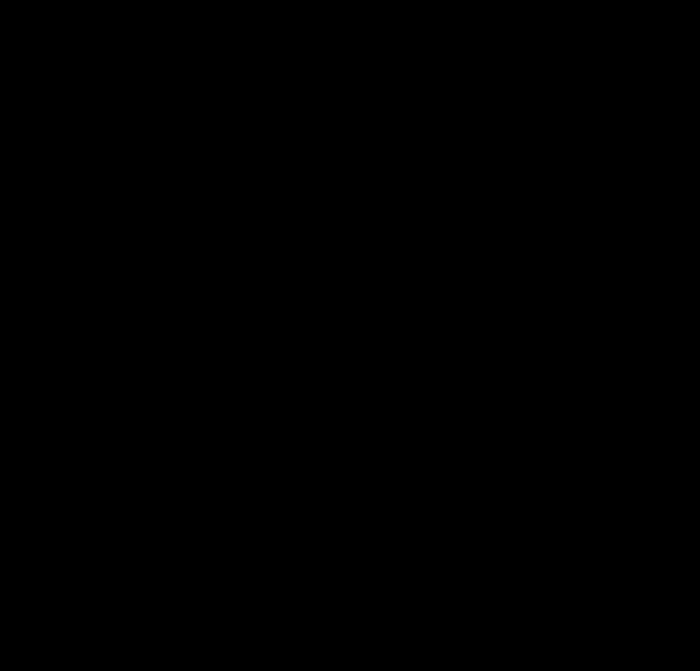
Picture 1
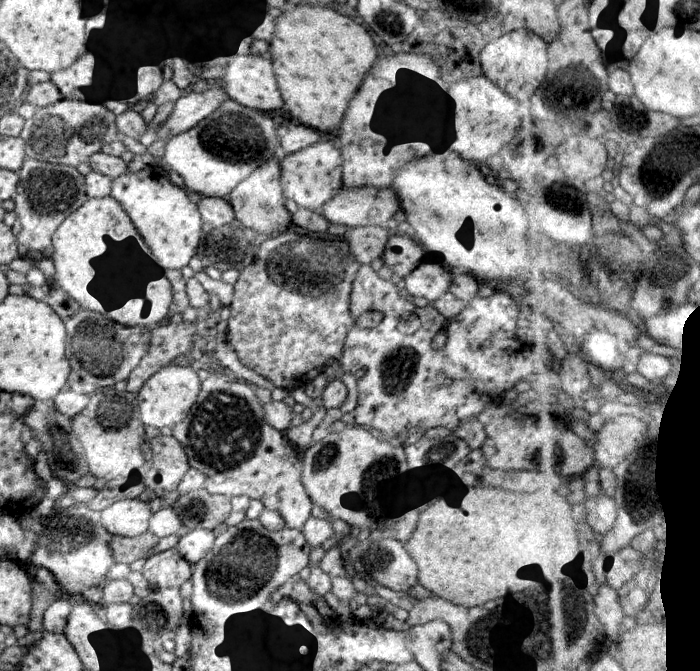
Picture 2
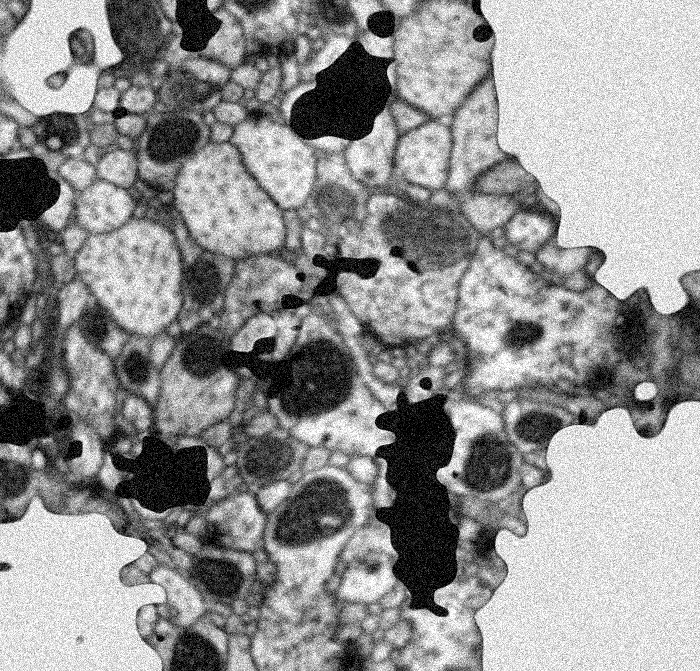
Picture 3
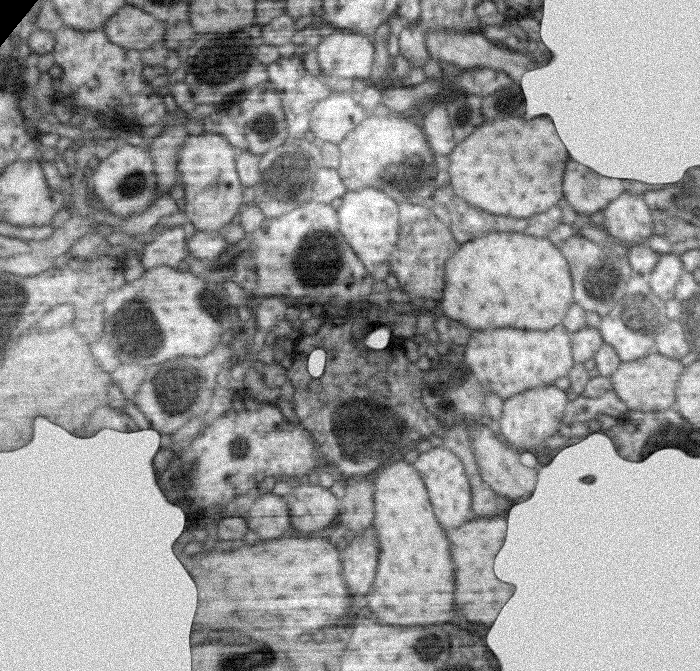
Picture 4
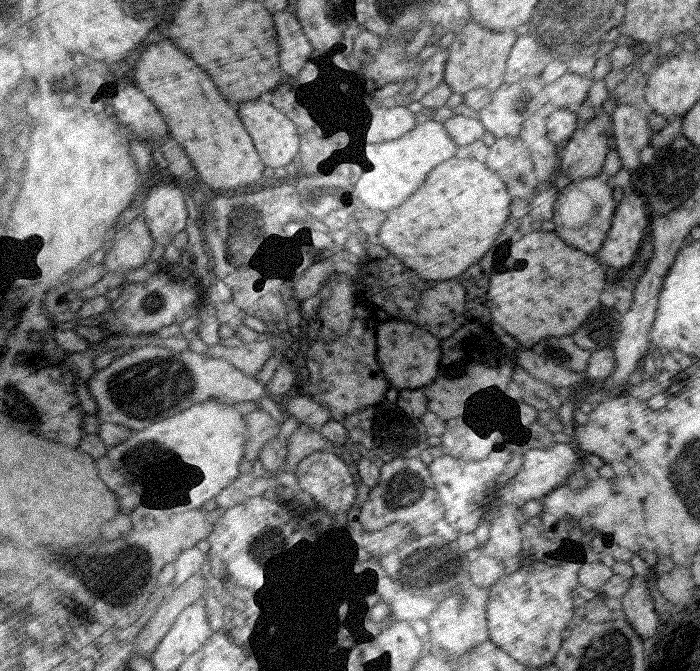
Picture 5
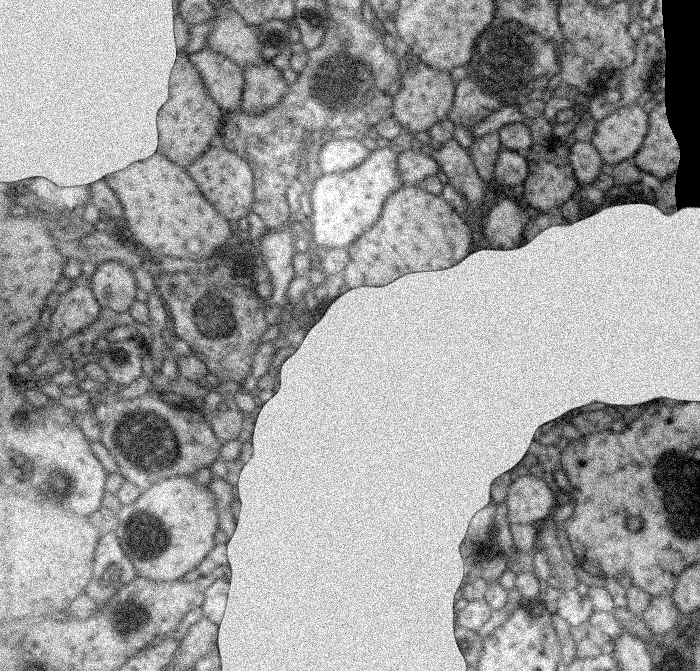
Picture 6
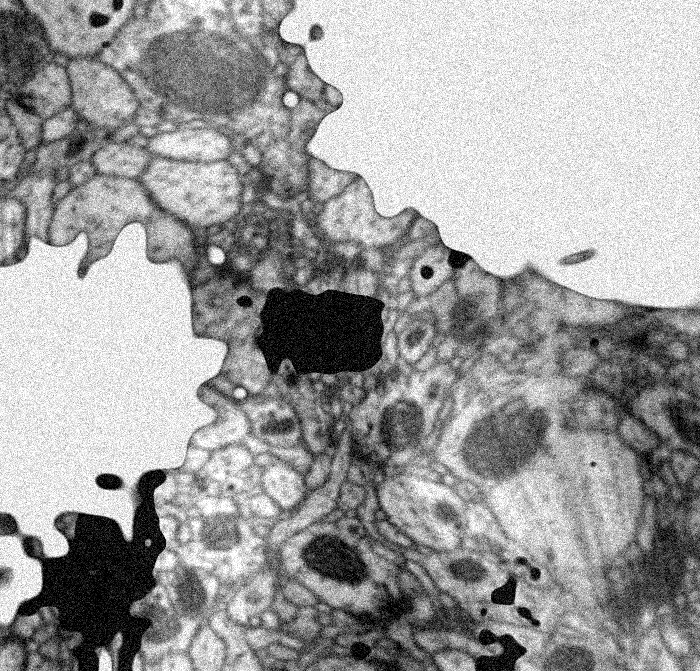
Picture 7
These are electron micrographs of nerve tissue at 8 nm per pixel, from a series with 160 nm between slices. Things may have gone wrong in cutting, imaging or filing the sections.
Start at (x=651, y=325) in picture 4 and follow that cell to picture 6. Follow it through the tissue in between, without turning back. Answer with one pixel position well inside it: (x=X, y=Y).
(x=454, y=161)

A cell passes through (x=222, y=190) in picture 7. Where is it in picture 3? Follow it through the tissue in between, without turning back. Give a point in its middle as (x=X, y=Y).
(x=279, y=161)

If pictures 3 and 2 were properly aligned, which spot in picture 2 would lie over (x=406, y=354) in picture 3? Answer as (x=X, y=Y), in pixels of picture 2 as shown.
(x=304, y=394)

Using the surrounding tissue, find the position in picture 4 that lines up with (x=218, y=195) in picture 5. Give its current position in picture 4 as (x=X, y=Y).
(x=358, y=472)

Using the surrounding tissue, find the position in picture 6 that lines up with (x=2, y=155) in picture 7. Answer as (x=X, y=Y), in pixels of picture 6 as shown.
(x=505, y=163)

